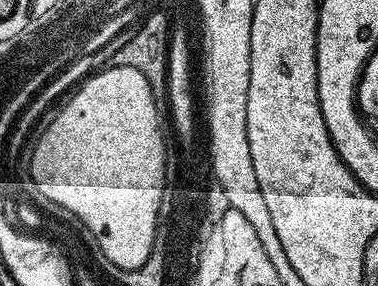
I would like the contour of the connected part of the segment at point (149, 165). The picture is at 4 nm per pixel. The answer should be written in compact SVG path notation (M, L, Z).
M133 66L98 69L96 73L86 77L73 90L71 104L67 104L67 108L63 108L59 112L59 116L55 116L55 120L51 120L51 124L36 139L37 147L33 150L33 159L27 163L27 169L33 175L39 192L43 192L43 196L55 200L55 204L63 204L63 208L67 208L67 212L71 212L85 225L88 234L95 236L99 248L103 248L103 256L107 256L107 260L111 260L111 264L119 264L119 268L124 270L139 268L151 256L157 232L157 217L167 198L164 192L167 142L161 139L161 122L157 117L159 117L159 111L153 99L151 84L147 84L147 76L143 76L143 72L139 72Z

